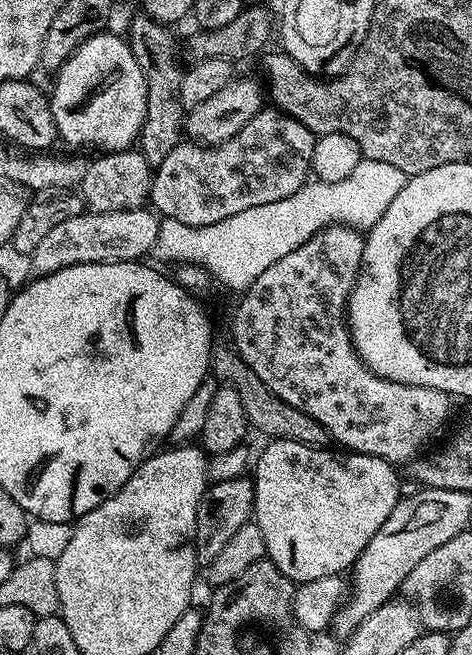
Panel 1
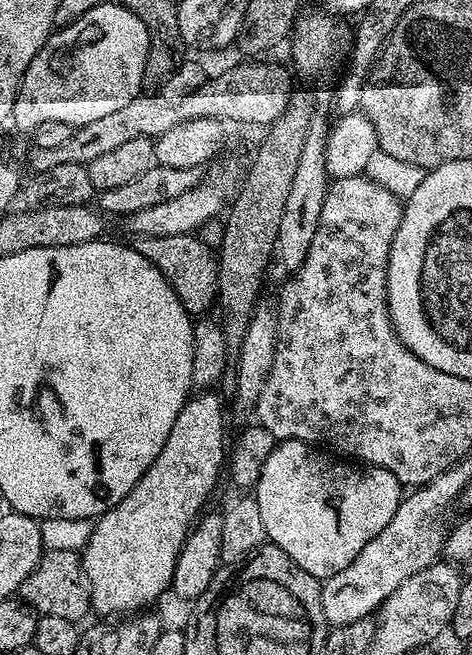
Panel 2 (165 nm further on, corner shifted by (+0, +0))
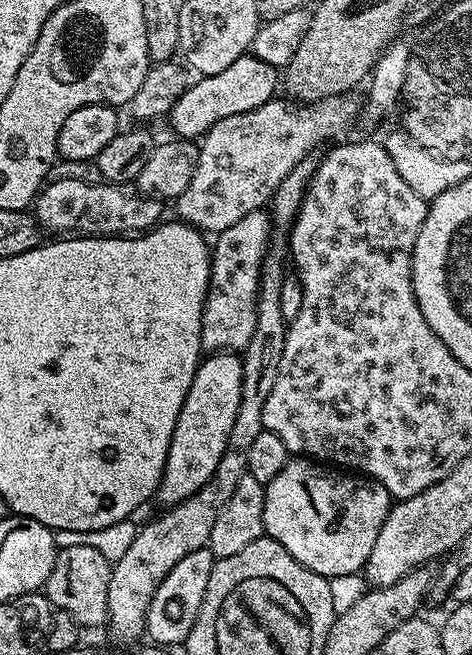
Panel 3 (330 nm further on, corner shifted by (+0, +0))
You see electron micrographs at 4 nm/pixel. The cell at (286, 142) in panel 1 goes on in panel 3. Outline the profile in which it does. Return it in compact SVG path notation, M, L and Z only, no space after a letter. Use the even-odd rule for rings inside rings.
M66 178L52 180L41 187L40 195L34 201L34 215L37 225L45 233L79 234L84 238L123 238L155 228L161 223L163 206L165 207L156 196L141 194L132 184L91 184Z

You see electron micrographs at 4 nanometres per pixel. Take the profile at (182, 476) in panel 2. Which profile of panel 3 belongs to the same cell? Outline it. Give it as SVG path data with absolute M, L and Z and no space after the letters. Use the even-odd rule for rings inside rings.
M221 350L205 355L194 374L194 382L190 382L190 394L186 394L186 402L182 402L182 410L178 414L178 422L174 422L174 434L170 438L170 450L166 454L166 466L156 490L155 499L161 500L164 506L181 504L190 498L218 470L218 462L222 462L222 454L226 450L226 442L230 438L230 429L234 426L234 418L238 414L238 402L242 398L242 359L235 351Z

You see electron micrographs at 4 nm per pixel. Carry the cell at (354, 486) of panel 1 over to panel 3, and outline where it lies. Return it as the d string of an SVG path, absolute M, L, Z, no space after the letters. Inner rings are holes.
M292 458L265 487L264 530L314 574L354 576L367 564L393 503L386 486L363 474L333 470L312 458Z

